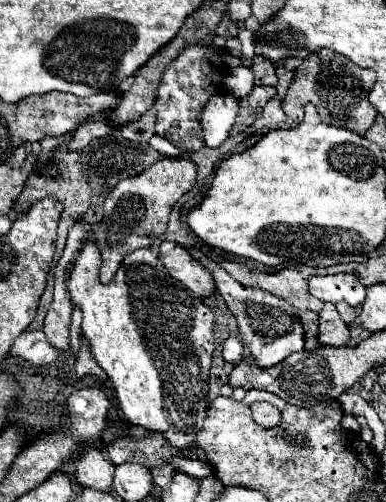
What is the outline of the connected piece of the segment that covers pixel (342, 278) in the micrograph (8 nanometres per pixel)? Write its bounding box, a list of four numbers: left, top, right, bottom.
[309,275,367,307]

